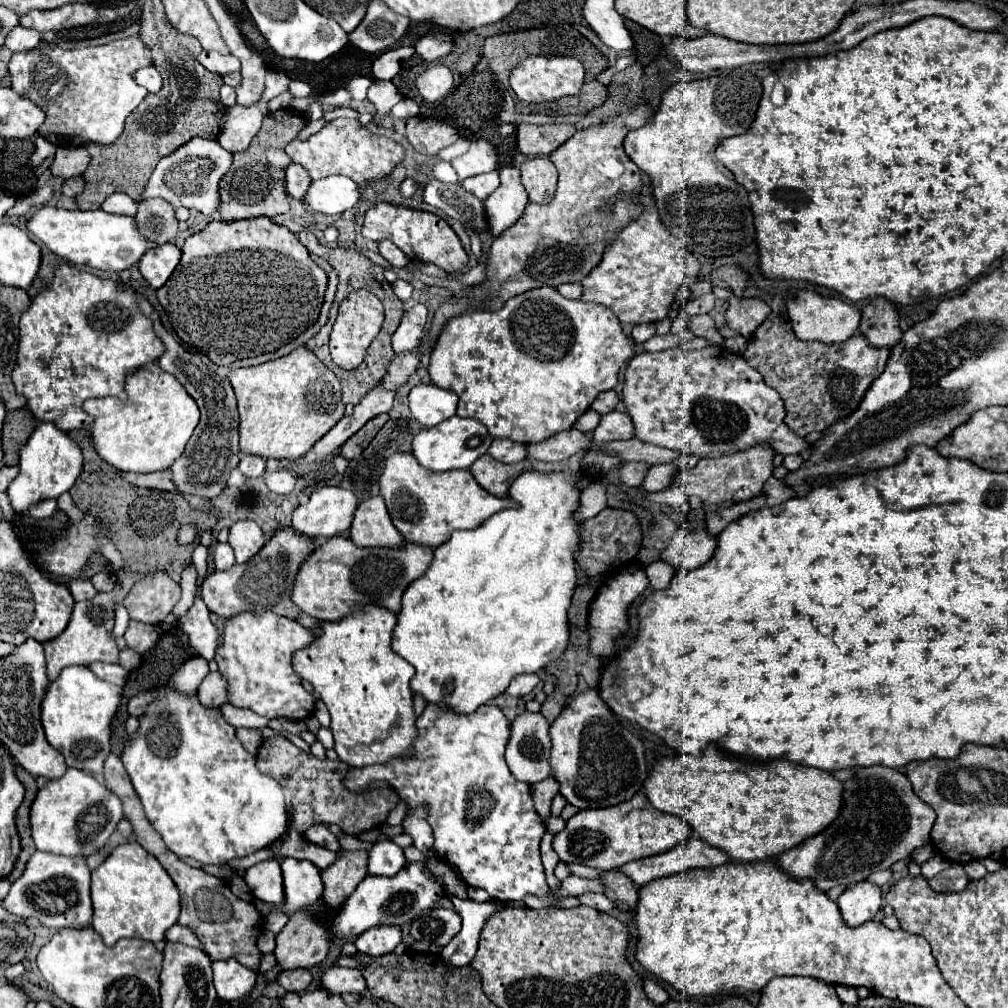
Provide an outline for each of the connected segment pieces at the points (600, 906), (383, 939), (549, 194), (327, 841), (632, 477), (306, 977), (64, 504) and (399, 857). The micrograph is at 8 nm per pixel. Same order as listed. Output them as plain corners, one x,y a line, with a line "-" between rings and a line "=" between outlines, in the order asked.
584,894
584,896
578,896
578,900
584,904
584,906
590,906
590,908
596,908
600,912
610,912
616,908
616,902
612,902
608,896
604,894
=
374,926
374,930
366,930
356,938
358,952
370,956
390,954
402,942
402,928
400,926
=
548,156
528,158
522,164
520,172
522,172
522,184
528,192
530,202
536,202
536,204
552,202
554,192
556,192
556,176
558,174
=
314,824
314,826
310,826
310,828
304,832
304,836
306,836
310,842
314,842
314,844
318,844
318,846
322,846
322,848
328,848
328,850
334,850
334,852
340,850
338,838
336,838
336,836
330,832
330,828
324,826
324,824
=
628,462
624,464
624,468
620,470
620,476
622,476
622,482
628,484
628,486
640,486
646,472
648,472
650,464
646,462
=
284,970
278,974
276,982
286,990
286,992
304,992
306,988
312,986
312,974
308,970
=
68,492
58,498
58,508
60,508
62,512
66,512
72,520
80,520
80,518
82,518
82,510
76,508
76,504
72,502
72,498
70,498
=
388,838
372,844
368,854
368,872
374,876
396,876
406,866
404,850

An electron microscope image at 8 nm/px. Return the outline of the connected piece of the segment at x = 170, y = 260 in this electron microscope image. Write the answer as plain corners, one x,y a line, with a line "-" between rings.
162,244
162,246
150,248
138,262
140,274
146,278
146,282
152,288
158,290
178,266
180,256
182,256
182,250
174,244

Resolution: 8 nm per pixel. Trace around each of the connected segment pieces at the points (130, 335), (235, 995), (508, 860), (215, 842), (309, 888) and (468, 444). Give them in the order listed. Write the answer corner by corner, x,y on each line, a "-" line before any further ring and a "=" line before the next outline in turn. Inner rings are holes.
70,264
54,268
52,282
32,298
30,308
20,318
20,344
18,360
12,370
12,382
16,392
26,396
30,412
42,422
54,422
60,430
86,428
92,424
82,404
88,398
118,396
124,398
126,374
156,362
162,356
162,342
154,334
154,324
142,310
138,310
136,294
122,290
118,282
98,278
90,272
80,272
=
234,958
214,962
212,968
214,968
214,988
218,992
218,998
224,1002
244,998
256,984
258,974
242,966
=
426,704
416,726
418,740
416,754
412,758
404,762
392,760
388,764
372,764
362,770
352,768
342,780
344,786
352,792
360,793
372,782
385,780
398,792
400,800
406,802
408,816
418,806
424,806
426,822
434,832
434,848
438,856
456,866
466,884
486,890
492,900
514,902
528,894
546,896
550,888
546,884
538,850
544,826
540,824
540,816
534,808
530,786
516,780
506,766
504,750
510,740
510,720
504,716
504,712
494,704
486,704
480,706
474,714
454,714
454,710
442,710
442,706
=
172,680
154,688
154,694
158,698
138,718
140,728
136,736
124,742
122,762
150,824
162,836
164,844
180,858
194,858
216,866
274,844
288,830
282,786
256,768
256,758
244,750
236,728
222,718
220,708
204,708
198,702
198,694
174,690
=
284,858
280,862
282,876
284,876
284,892
286,892
286,904
282,912
292,914
298,908
316,908
322,910
322,876
318,866
314,866
308,860
294,860
=
454,416
434,428
422,430
412,442
412,452
424,468
444,472
444,470
454,470
454,468
470,468
482,454
488,452
492,440
494,438
486,430
486,426
482,426
482,422

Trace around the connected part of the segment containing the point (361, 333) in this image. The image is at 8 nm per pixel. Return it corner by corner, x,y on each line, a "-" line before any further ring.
356,290
352,292
352,296
348,296
342,302
342,308
338,312
338,322
334,322
332,328
332,338
330,338
330,354
332,360
340,366
340,368
350,370
361,364
370,342
378,336
380,326
384,322
384,308
382,302
368,290

